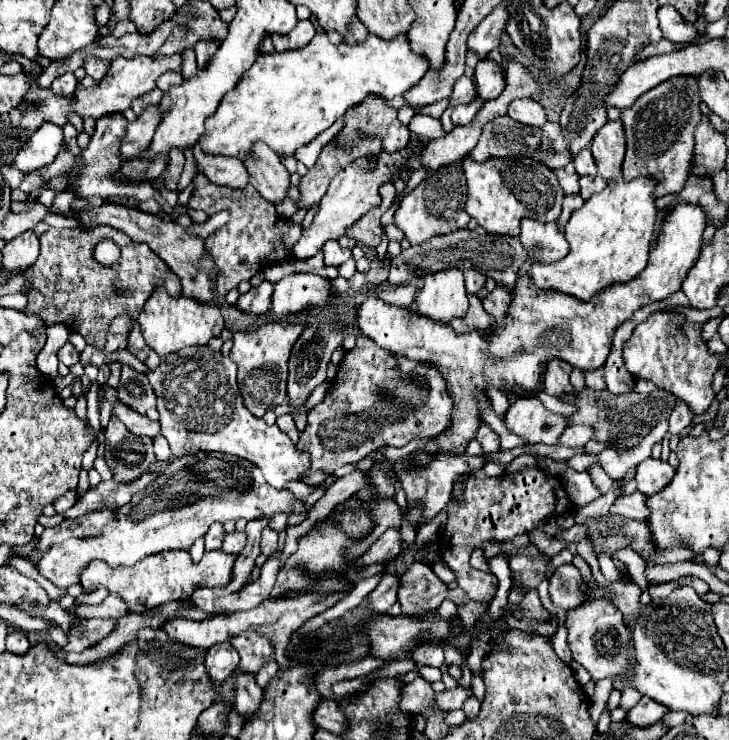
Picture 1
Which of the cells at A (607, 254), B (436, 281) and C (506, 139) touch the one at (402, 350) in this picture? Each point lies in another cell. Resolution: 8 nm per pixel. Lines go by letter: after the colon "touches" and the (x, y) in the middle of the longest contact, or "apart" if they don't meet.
A: touches (596, 293)
B: touches (431, 318)
C: apart

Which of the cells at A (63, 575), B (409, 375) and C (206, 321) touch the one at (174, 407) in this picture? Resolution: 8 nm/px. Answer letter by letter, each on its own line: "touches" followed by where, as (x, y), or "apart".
A: touches (240, 458)
B: touches (307, 455)
C: touches (183, 348)

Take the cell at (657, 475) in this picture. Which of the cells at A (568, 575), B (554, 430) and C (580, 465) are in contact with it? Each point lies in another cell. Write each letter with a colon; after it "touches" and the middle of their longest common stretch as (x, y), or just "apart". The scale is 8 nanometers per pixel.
A: apart
B: apart
C: apart

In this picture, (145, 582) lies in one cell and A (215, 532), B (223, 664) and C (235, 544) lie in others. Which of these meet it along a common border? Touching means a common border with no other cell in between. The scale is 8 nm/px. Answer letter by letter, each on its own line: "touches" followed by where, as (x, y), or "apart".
A: touches (212, 550)
B: apart
C: touches (227, 553)

